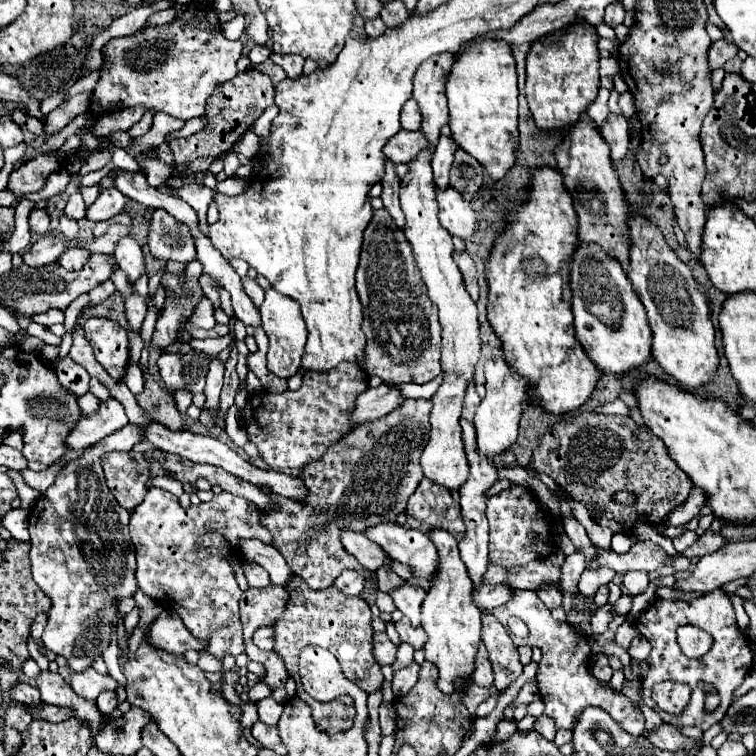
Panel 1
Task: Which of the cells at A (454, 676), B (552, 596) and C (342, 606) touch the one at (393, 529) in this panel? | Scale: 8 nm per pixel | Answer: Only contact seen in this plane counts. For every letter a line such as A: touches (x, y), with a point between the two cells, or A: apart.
A: touches (437, 554)
B: apart
C: apart

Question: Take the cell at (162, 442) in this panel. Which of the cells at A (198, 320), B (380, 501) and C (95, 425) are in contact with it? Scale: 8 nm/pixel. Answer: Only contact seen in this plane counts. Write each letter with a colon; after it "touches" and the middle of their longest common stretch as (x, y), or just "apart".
A: apart
B: touches (291, 497)
C: touches (107, 435)

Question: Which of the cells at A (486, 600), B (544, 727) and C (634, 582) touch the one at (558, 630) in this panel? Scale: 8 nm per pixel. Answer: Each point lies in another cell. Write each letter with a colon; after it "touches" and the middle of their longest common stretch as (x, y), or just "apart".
A: touches (508, 600)
B: touches (551, 718)
C: apart

